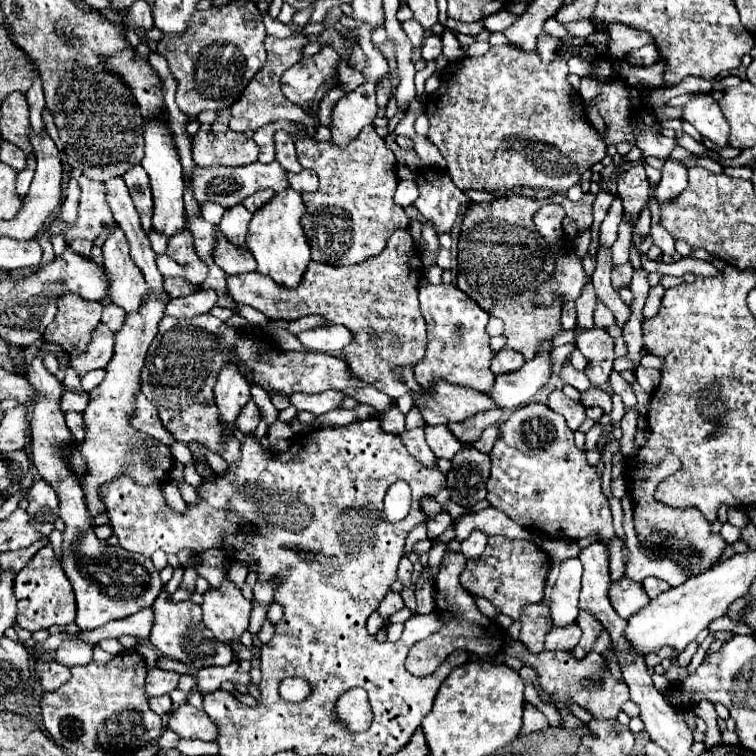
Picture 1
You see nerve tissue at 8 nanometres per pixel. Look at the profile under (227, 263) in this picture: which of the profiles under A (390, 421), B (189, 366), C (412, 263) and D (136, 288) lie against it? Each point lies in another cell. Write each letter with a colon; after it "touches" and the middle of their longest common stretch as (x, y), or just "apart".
A: apart
B: apart
C: touches (242, 273)
D: apart

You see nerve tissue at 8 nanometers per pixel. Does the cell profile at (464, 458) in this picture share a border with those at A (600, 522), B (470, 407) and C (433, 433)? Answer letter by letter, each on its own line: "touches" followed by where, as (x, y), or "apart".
A: touches (489, 475)
B: apart
C: touches (456, 453)

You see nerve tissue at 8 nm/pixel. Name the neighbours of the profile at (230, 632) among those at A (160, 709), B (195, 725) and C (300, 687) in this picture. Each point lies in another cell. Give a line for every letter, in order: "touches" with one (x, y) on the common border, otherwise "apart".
A: apart
B: apart
C: apart

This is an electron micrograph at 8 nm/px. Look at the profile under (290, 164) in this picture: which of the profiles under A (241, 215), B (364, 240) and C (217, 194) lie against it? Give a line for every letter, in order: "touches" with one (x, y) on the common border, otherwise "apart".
A: apart
B: touches (295, 151)
C: touches (281, 165)

